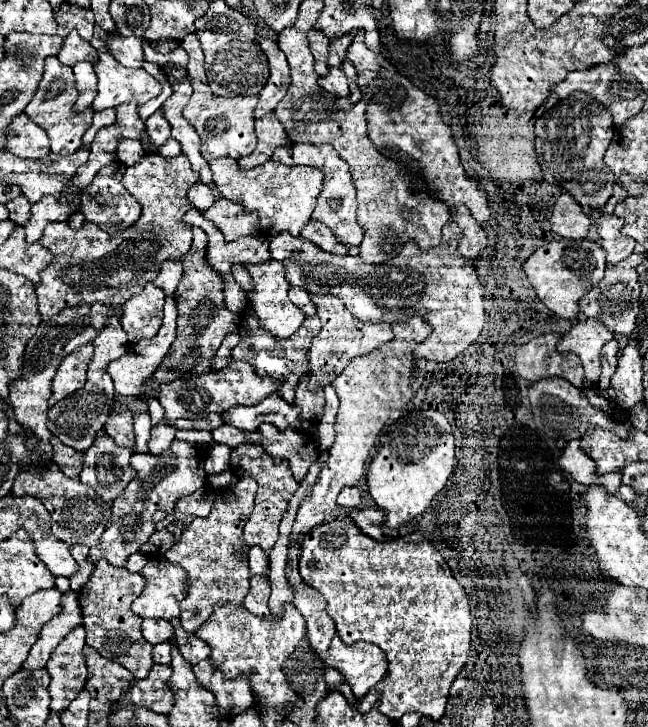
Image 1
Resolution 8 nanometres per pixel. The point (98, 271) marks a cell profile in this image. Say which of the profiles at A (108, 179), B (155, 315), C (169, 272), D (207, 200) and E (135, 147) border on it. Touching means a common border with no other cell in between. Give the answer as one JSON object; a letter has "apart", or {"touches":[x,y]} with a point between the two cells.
{"A":{"touches":[132,223]},"B":{"touches":[136,293]},"C":{"touches":[162,264]},"D":{"touches":[187,194]},"E":{"touches":[138,159]}}

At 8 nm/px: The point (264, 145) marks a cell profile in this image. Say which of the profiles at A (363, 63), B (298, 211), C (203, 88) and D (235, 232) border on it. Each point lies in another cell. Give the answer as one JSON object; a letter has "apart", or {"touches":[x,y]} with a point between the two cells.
{"A":"apart","B":{"touches":[262,163]},"C":{"touches":[255,135]},"D":"apart"}

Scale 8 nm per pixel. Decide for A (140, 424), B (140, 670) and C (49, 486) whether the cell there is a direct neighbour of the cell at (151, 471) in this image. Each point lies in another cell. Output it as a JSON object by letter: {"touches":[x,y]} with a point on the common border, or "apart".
{"A":{"touches":[140,453]},"B":{"touches":[110,563]},"C":{"touches":[105,528]}}

